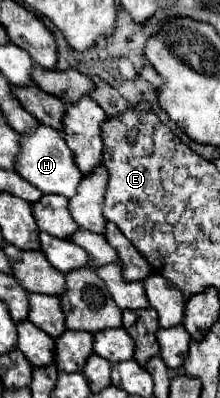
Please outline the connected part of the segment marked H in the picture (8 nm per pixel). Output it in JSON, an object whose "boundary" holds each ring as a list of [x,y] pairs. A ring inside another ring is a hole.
{"boundary":[[[38,124],[32,132],[20,134],[20,148],[16,154],[16,172],[40,188],[44,194],[62,194],[66,198],[72,198],[76,194],[76,188],[82,180],[82,172],[74,164],[72,152],[64,142],[64,136],[60,130],[54,130],[46,124]]]}

